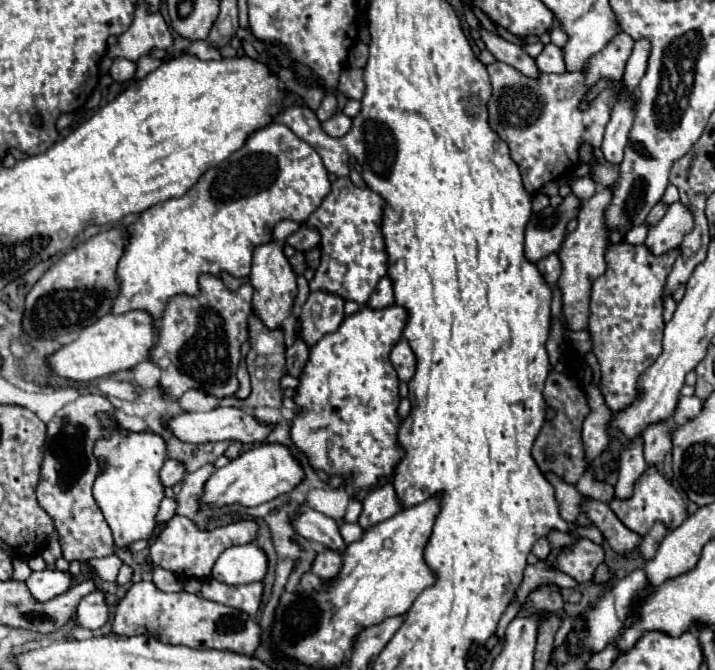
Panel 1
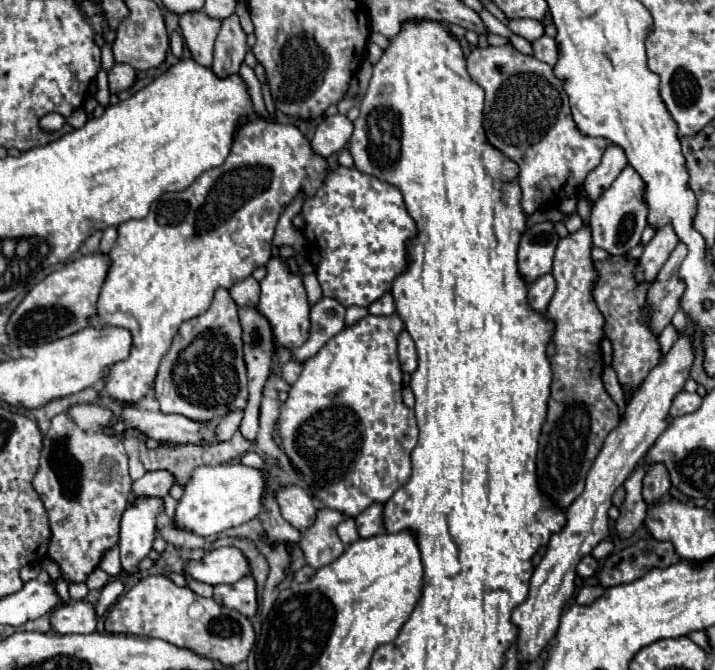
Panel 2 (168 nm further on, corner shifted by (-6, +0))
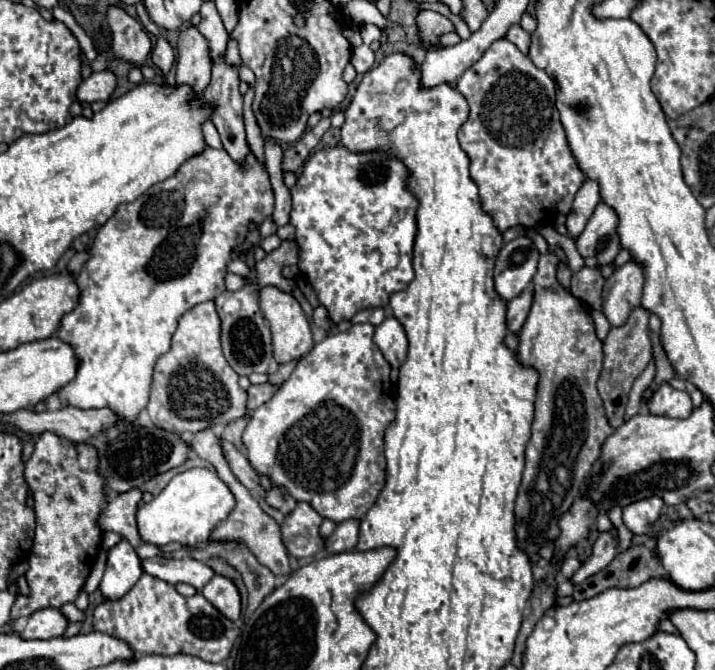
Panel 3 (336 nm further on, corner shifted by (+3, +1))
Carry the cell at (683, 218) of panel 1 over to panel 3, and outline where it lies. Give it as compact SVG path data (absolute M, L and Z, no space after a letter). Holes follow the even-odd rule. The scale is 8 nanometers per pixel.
M629 260L617 272L607 278L603 288L603 314L613 326L619 326L627 320L629 312L641 302L643 294L643 266Z

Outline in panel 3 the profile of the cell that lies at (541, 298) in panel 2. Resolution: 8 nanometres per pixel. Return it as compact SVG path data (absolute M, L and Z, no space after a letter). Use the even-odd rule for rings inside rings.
M529 290L521 292L513 300L507 302L507 326L511 332L519 332L527 320L527 314L533 304L533 294Z

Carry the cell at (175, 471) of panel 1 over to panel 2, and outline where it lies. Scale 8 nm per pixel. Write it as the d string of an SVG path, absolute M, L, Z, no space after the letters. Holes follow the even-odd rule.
M168 471L146 473L142 479L134 481L132 497L166 497L172 485L174 477Z

